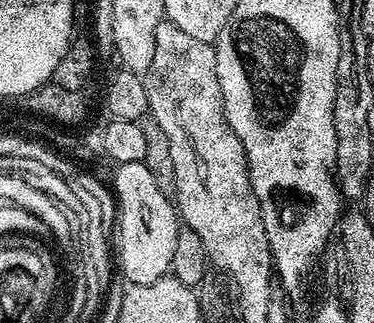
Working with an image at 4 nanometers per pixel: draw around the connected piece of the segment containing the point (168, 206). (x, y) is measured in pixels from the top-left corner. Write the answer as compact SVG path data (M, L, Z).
M126 162L125 164L115 165L114 171L116 173L112 176L112 184L116 187L116 208L120 213L116 216L116 246L114 242L114 252L118 257L120 255L120 266L118 262L118 272L125 276L125 281L128 284L149 284L154 282L158 278L169 275L170 269L172 267L172 259L174 258L174 246L178 239L178 234L181 230L181 225L178 223L178 212L174 207L173 201L167 200L162 196L161 191L158 190L156 183L154 182L153 175L150 174L150 170L143 162Z

